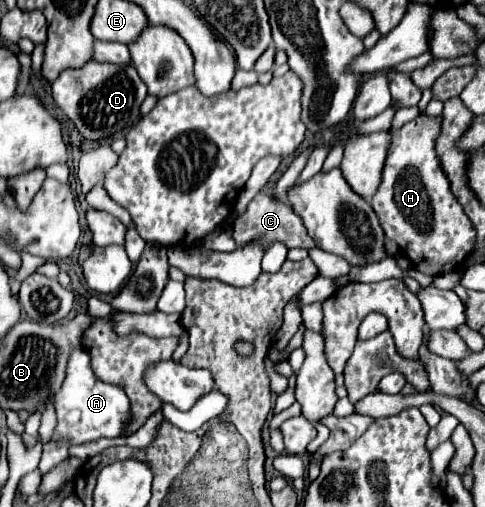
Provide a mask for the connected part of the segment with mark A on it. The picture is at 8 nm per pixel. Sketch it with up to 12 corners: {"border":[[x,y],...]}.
{"border":[[73,348],[55,394],[47,444],[117,438],[129,420],[123,388],[93,376]]}

